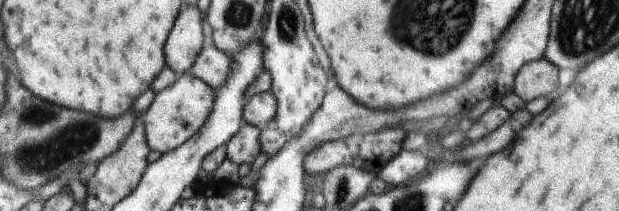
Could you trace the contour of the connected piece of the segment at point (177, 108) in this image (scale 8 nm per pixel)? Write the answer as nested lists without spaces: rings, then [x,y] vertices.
[[[190,72],[180,75],[172,86],[156,94],[144,112],[145,131],[151,150],[163,155],[180,148],[196,136],[214,112],[216,92],[213,86]]]

